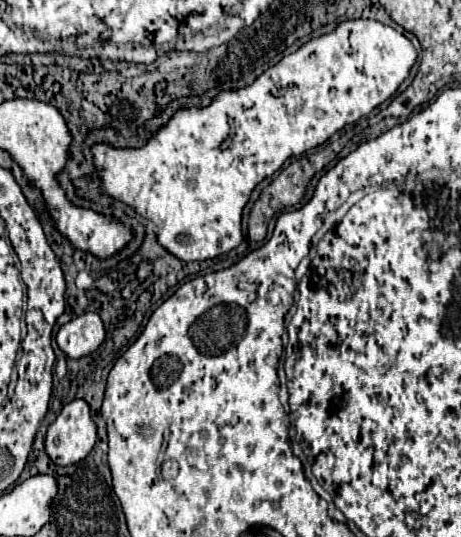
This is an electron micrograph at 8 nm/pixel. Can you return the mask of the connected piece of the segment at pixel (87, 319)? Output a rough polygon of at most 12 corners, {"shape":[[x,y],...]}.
{"shape":[[95,312],[63,324],[57,344],[69,358],[81,358],[105,340]]}

